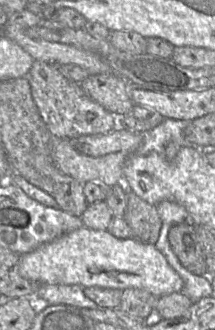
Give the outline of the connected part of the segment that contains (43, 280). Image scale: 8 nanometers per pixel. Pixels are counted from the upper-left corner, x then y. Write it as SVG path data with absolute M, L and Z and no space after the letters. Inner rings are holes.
M85 226L20 255L20 275L40 285L80 285L125 290L139 288L156 298L181 292L183 280L165 256L153 244L134 237L119 239L108 230L92 230Z

